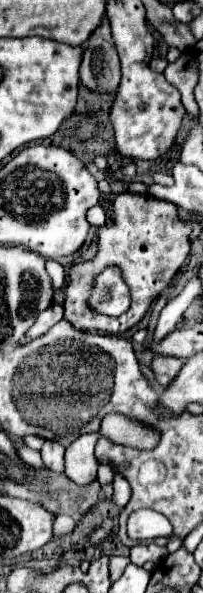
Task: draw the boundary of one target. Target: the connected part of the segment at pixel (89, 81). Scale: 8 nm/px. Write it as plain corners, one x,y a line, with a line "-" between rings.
104,22
84,42
84,60
80,66
82,86
96,94
114,94
120,84
120,60
112,42
110,24

